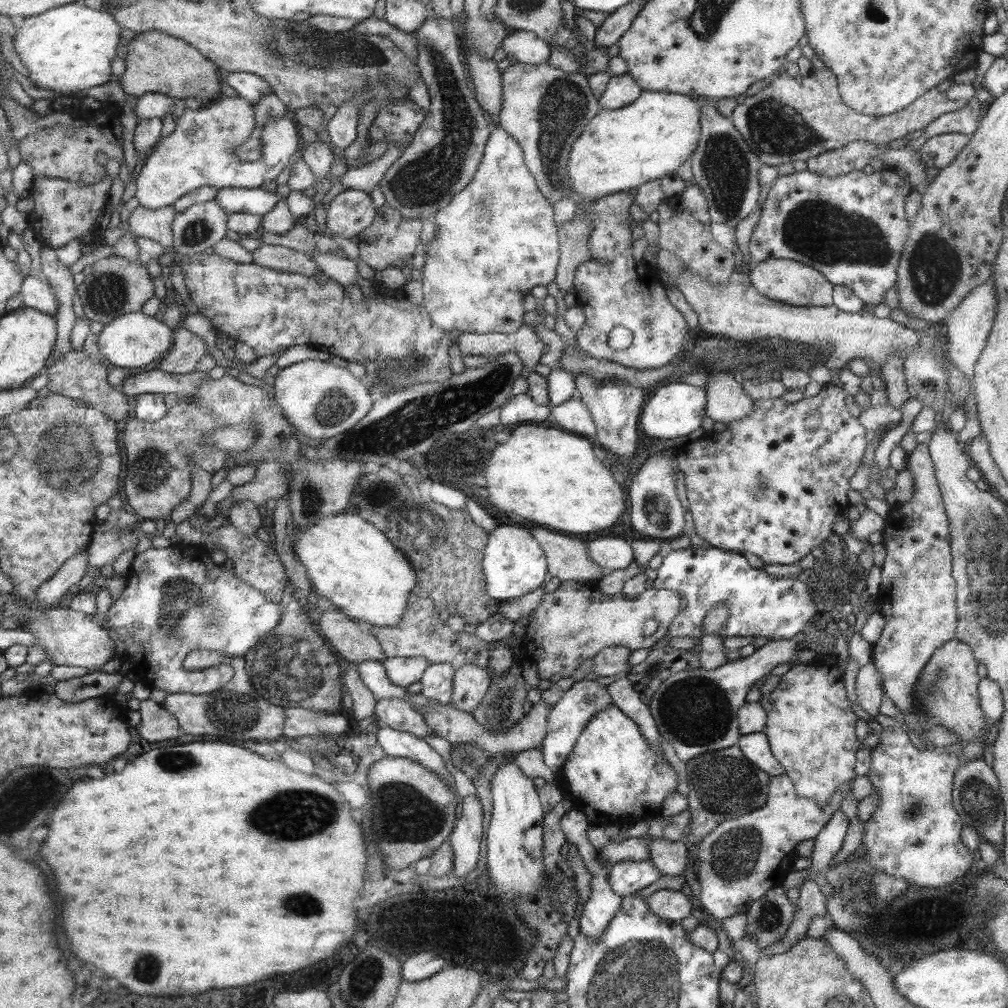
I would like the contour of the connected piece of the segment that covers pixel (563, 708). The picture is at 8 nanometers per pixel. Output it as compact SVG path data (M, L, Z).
M590 680L576 682L552 705L547 713L547 728L543 737L540 751L543 755L543 762L553 771L560 772L568 754L572 752L577 737L586 728L590 718L596 716L600 710L612 704L612 698L607 694L605 687Z

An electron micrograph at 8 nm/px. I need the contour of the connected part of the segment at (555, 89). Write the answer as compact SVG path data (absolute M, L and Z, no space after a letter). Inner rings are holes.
M516 62L501 73L500 128L521 148L524 162L549 204L574 198L568 179L571 146L600 110L599 101L593 98L583 72L561 72L549 63L525 65Z

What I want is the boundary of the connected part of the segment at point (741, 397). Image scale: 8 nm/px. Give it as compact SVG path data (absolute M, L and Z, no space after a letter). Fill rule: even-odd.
M707 374L703 389L707 395L705 414L713 421L727 424L739 420L752 407L752 400L731 374Z

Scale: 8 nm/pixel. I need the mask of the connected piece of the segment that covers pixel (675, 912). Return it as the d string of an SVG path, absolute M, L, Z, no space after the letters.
M673 889L655 891L644 899L644 902L657 918L663 920L673 922L690 915L691 900L685 894Z

